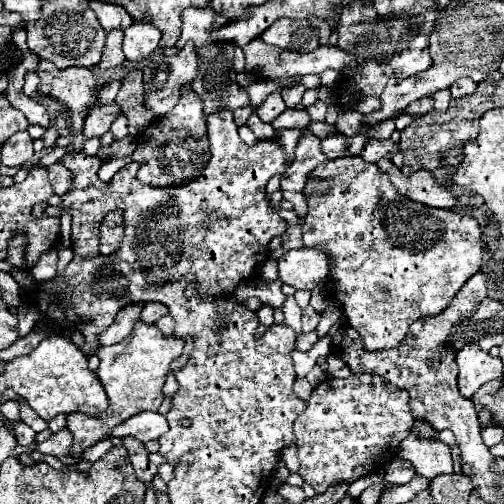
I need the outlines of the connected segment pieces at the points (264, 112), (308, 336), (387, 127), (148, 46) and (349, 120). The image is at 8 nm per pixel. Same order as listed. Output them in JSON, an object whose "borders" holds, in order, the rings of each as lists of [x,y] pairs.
{"borders":[[[[276,89],[276,91],[270,93],[268,99],[256,109],[256,115],[258,115],[264,123],[272,123],[272,119],[276,119],[284,109],[286,109],[286,105],[284,105],[284,101],[282,101],[280,89]]],[[[312,331],[312,333],[304,333],[304,335],[298,337],[296,347],[298,347],[300,351],[310,351],[310,349],[314,347],[316,341],[318,341],[318,333],[316,333],[316,331]]],[[[394,115],[392,119],[388,119],[386,123],[380,123],[380,127],[370,127],[370,139],[390,139],[390,135],[396,131],[396,117]]],[[[136,21],[124,31],[124,53],[128,61],[142,61],[158,47],[162,31],[146,21]]],[[[348,109],[339,113],[335,127],[338,132],[346,136],[354,136],[359,133],[361,125],[364,125],[364,115]]]]}

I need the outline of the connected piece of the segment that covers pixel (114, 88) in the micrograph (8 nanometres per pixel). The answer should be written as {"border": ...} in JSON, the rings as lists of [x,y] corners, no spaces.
{"border":[[[110,83],[110,85],[104,85],[104,87],[100,89],[100,93],[98,93],[98,103],[100,103],[100,105],[112,103],[114,97],[116,97],[116,93],[118,93],[118,89],[120,89],[120,85],[122,85],[122,83]]]}

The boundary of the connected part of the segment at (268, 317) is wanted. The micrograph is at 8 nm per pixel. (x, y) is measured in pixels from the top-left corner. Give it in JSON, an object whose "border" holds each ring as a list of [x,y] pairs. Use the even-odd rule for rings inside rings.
{"border":[[[264,305],[260,311],[258,311],[258,319],[260,319],[260,327],[256,329],[256,333],[254,333],[254,339],[260,339],[262,335],[264,335],[264,331],[274,323],[274,309],[272,307],[268,307],[268,305]]]}

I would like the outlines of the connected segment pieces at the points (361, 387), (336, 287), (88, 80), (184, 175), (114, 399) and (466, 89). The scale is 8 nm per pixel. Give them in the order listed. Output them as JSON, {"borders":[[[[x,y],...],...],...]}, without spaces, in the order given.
{"borders":[[[[352,373],[346,379],[324,379],[310,395],[308,409],[296,419],[294,435],[298,445],[298,459],[300,459],[300,477],[316,489],[316,493],[324,493],[330,485],[336,483],[352,483],[364,475],[382,471],[390,465],[398,455],[398,445],[412,429],[414,417],[408,405],[408,391],[386,383],[380,375],[366,375],[366,373]]],[[[342,157],[320,163],[310,175],[330,175],[328,191],[306,195],[308,215],[302,223],[304,245],[324,245],[336,265],[330,269],[330,289],[340,303],[348,323],[362,335],[368,351],[392,349],[406,337],[408,327],[426,315],[438,315],[448,307],[458,289],[480,269],[480,225],[474,217],[458,215],[450,209],[434,209],[406,199],[390,183],[378,165],[362,157]]],[[[40,61],[38,91],[70,107],[70,103],[96,103],[94,73],[82,67],[58,69],[54,63]]],[[[190,83],[182,87],[182,97],[178,105],[166,115],[154,119],[144,129],[144,133],[138,135],[132,159],[140,163],[138,179],[142,183],[152,183],[160,187],[182,187],[184,183],[190,183],[206,167],[210,159],[210,141],[206,135],[204,103],[192,91]]],[[[138,321],[130,339],[102,347],[98,351],[100,357],[100,367],[98,367],[98,377],[100,383],[106,387],[108,393],[108,409],[100,415],[86,415],[86,413],[70,413],[68,415],[68,429],[74,435],[74,443],[70,447],[72,457],[80,457],[84,449],[92,447],[100,439],[106,437],[106,433],[120,425],[122,421],[130,419],[136,413],[142,411],[158,411],[160,403],[164,401],[162,387],[166,383],[166,375],[170,371],[170,363],[182,355],[184,341],[166,337],[160,333],[156,325],[148,325]]],[[[458,79],[452,87],[450,87],[450,91],[452,91],[452,97],[464,97],[464,95],[472,95],[474,91],[476,91],[476,83],[472,81],[472,79]]]]}

